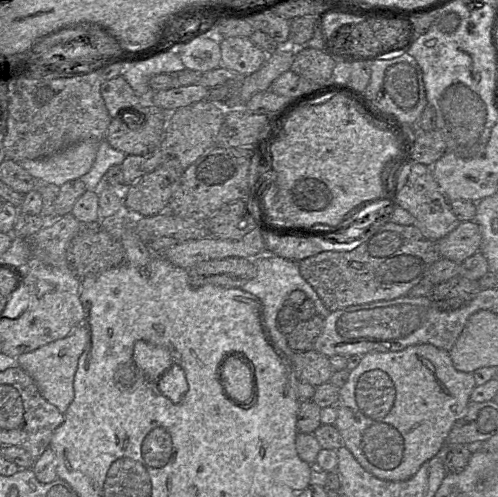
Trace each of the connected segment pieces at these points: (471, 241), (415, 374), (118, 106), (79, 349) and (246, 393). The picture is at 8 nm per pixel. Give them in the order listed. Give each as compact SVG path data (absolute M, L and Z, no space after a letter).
M475 220L461 221L448 235L437 241L441 258L463 262L480 250L482 235Z
M431 344L411 345L403 350L393 352L369 352L361 357L360 363L350 371L348 380L339 390L339 398L335 406L337 409L337 419L335 427L340 433L344 447L347 448L359 464L375 477L386 481L404 481L417 473L420 467L428 460L435 457L446 444L447 437L454 424L465 413L470 396L476 387L473 373L458 371L450 357L450 351L438 348Z
M122 75L105 80L101 85L101 95L111 119L119 116L122 110L139 105L144 101Z
M78 325L64 338L48 343L40 348L19 355L18 366L24 369L35 381L42 396L58 410L65 413L74 399L74 377L78 361L88 343L88 329Z
M231 356L218 371L226 396L233 403L245 403L252 395L250 365Z

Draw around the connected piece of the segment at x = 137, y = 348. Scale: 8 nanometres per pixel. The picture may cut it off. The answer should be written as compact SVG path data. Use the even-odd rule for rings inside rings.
M144 340L135 342L133 360L146 378L154 382L157 382L172 365L172 358L168 349Z

